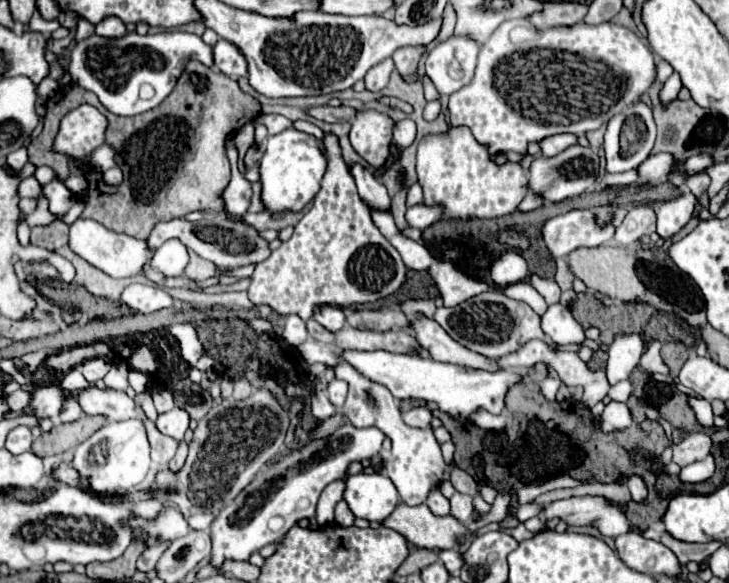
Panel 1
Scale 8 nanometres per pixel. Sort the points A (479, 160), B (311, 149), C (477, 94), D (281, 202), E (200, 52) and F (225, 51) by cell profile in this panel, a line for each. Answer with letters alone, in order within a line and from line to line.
A
B D
C
E
F

